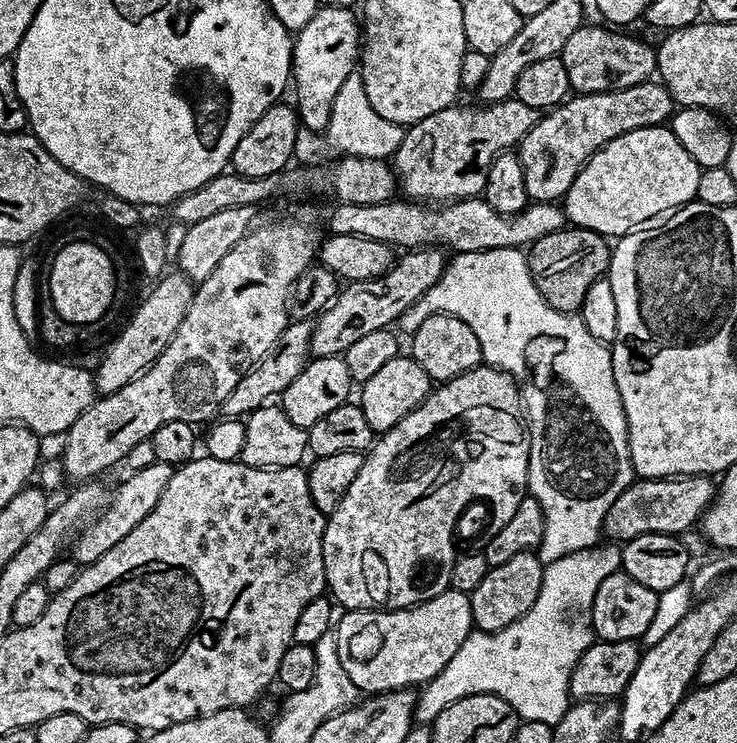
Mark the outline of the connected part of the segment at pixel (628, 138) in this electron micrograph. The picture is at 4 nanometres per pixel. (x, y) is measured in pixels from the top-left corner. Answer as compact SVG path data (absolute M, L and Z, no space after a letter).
M657 126L654 128L639 128L638 130L630 130L622 133L618 138L614 138L606 146L602 146L594 153L591 158L584 164L584 169L581 170L574 178L574 182L570 186L570 190L562 198L562 207L567 223L577 228L589 228L592 232L597 232L605 238L619 238L625 236L641 226L647 225L655 216L660 216L663 212L671 213L677 208L684 207L685 204L693 203L696 200L696 191L698 190L698 178L701 174L700 165L694 162L694 158L690 158L690 154L686 154L686 150L682 150L682 142L678 142L678 138L674 138L671 127Z

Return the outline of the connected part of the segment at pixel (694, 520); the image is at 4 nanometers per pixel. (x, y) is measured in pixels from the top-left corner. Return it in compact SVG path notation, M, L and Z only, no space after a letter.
M673 476L667 480L633 479L614 506L606 510L603 535L612 542L627 542L642 534L665 532L671 536L684 534L687 528L697 527L704 511L712 504L717 485L712 476Z

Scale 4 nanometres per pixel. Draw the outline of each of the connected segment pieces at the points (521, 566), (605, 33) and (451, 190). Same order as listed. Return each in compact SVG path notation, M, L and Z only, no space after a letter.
M535 551L514 554L510 562L489 568L486 578L470 593L472 597L472 623L481 632L497 632L510 622L522 618L535 604L543 582L545 561L536 557Z
M591 22L585 23L569 40L562 53L566 74L570 78L573 93L621 92L624 88L638 86L653 79L656 72L656 48L636 36L627 36L627 31L599 28Z
M515 98L499 100L497 104L484 104L480 108L460 107L438 110L438 114L422 118L405 131L394 157L394 171L399 187L409 201L451 202L479 197L486 186L490 162L494 162L498 154L515 149L520 140L534 130L542 115L541 109L526 106L526 102Z

